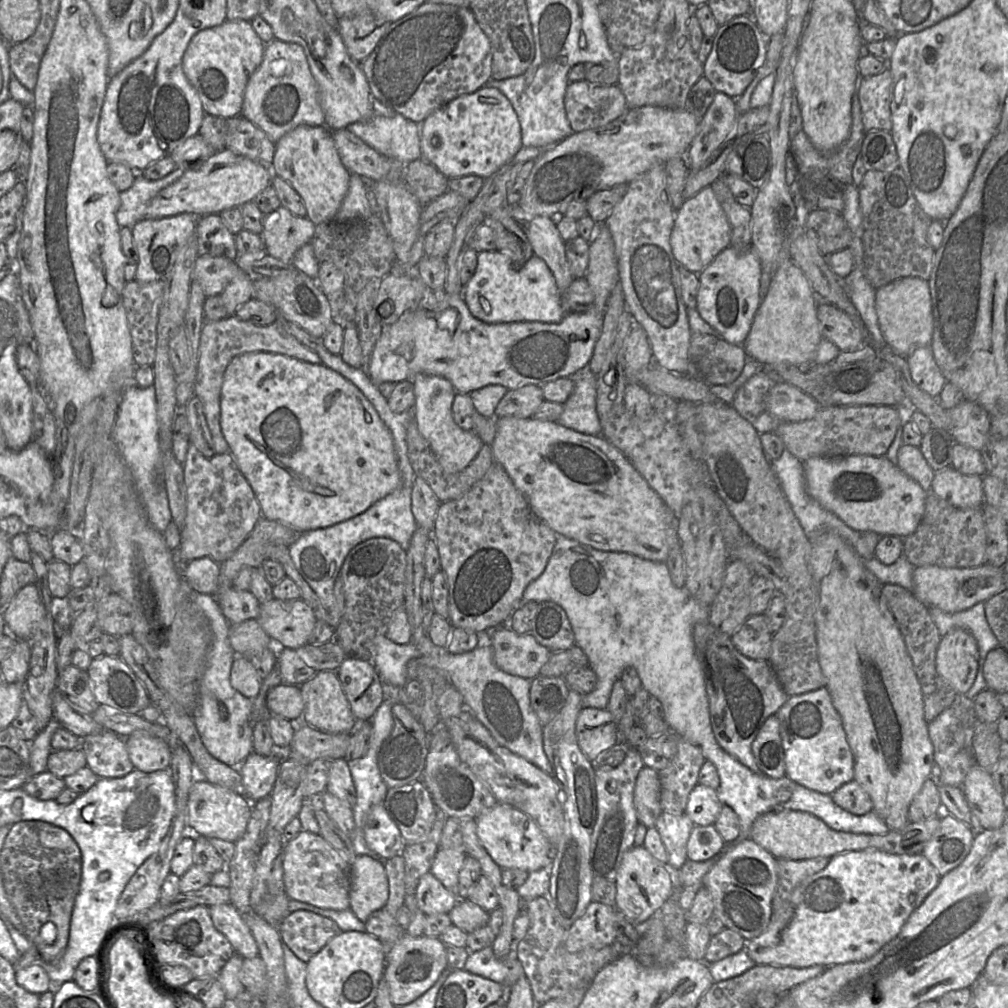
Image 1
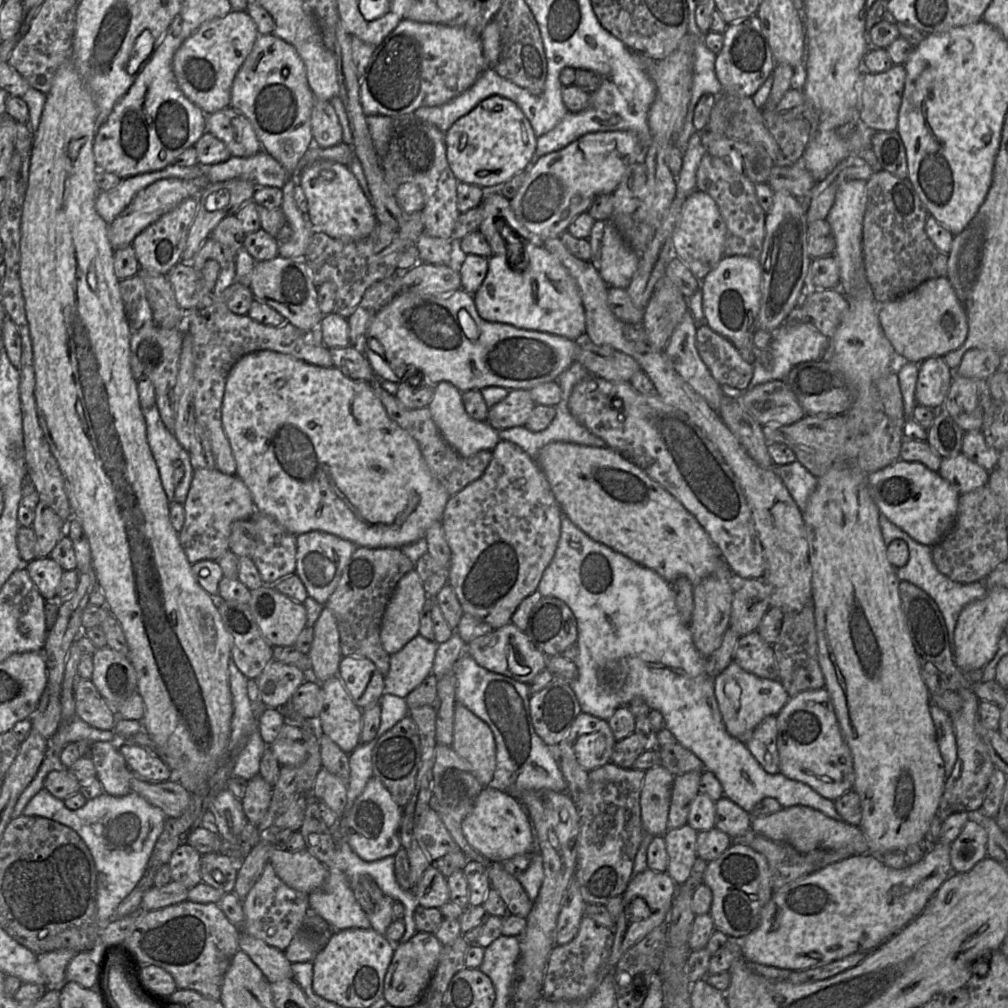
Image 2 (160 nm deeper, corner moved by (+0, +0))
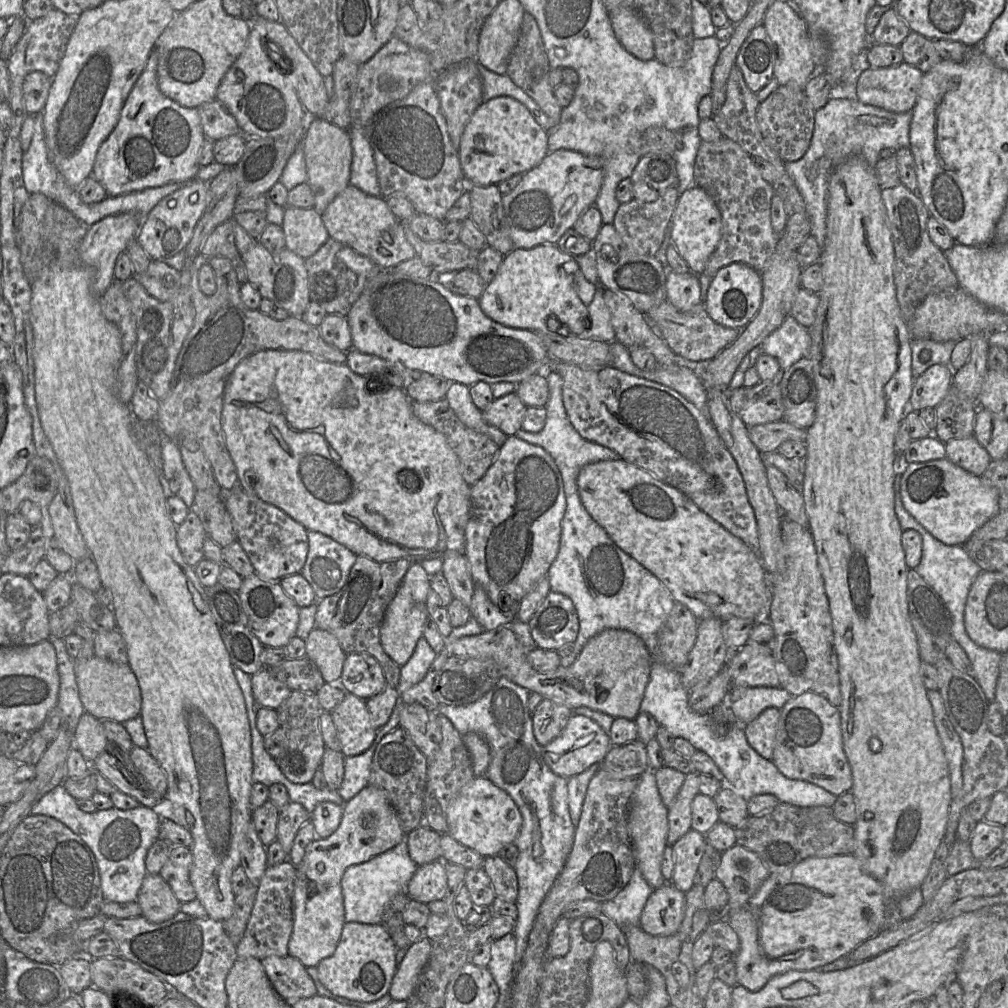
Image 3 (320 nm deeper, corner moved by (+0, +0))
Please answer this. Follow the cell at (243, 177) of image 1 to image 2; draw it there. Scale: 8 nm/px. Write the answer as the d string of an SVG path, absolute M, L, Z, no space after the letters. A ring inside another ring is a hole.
M202 175L192 180L168 178L159 180L140 191L131 203L108 224L107 236L112 248L117 249L132 245L134 238L149 225L157 221L163 214L169 212L184 199L197 197L210 184Z

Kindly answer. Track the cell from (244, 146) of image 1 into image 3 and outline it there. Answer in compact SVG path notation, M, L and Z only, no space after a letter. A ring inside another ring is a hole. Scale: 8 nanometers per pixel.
M217 99L205 102L196 109L206 139L217 141L241 134L235 118Z

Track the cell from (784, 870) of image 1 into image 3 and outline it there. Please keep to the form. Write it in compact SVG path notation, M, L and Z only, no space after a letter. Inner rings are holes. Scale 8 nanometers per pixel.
M778 803L771 811L749 816L735 829L736 845L754 852L770 874L782 874L810 857L853 854L854 829L837 820L832 813L810 811L786 803Z

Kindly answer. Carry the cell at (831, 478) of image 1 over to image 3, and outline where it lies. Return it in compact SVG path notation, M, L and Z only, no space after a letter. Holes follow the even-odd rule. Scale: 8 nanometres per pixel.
M947 458L908 464L900 476L900 496L905 510L948 546L963 545L999 510L997 490Z

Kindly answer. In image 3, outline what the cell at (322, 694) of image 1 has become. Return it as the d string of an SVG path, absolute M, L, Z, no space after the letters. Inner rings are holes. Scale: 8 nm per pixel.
M346 693L344 700L330 712L345 757L365 752L375 739L377 730L371 724L366 701Z

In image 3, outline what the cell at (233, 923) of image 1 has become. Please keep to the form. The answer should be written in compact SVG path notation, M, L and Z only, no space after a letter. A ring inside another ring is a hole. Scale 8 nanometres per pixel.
M268 956L260 960L267 978L277 994L289 1005L317 995L317 988L298 959L287 956Z

